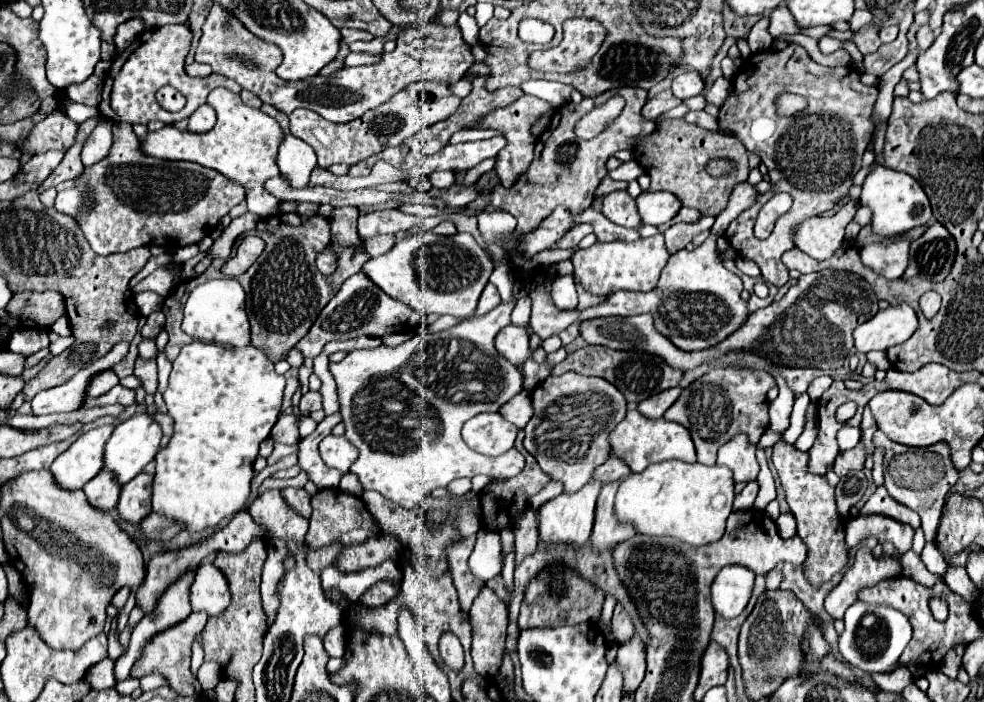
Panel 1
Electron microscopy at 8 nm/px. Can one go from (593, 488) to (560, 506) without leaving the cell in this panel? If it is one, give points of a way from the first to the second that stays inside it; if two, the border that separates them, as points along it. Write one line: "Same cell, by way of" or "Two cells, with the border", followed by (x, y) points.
Same cell, by way of (578, 503)

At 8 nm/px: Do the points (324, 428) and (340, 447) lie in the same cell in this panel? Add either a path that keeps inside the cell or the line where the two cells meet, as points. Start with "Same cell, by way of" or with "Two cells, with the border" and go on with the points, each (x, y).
Two cells, with the border (332, 433), (320, 442), (319, 451), (322, 460), (330, 468), (339, 470), (343, 475)

